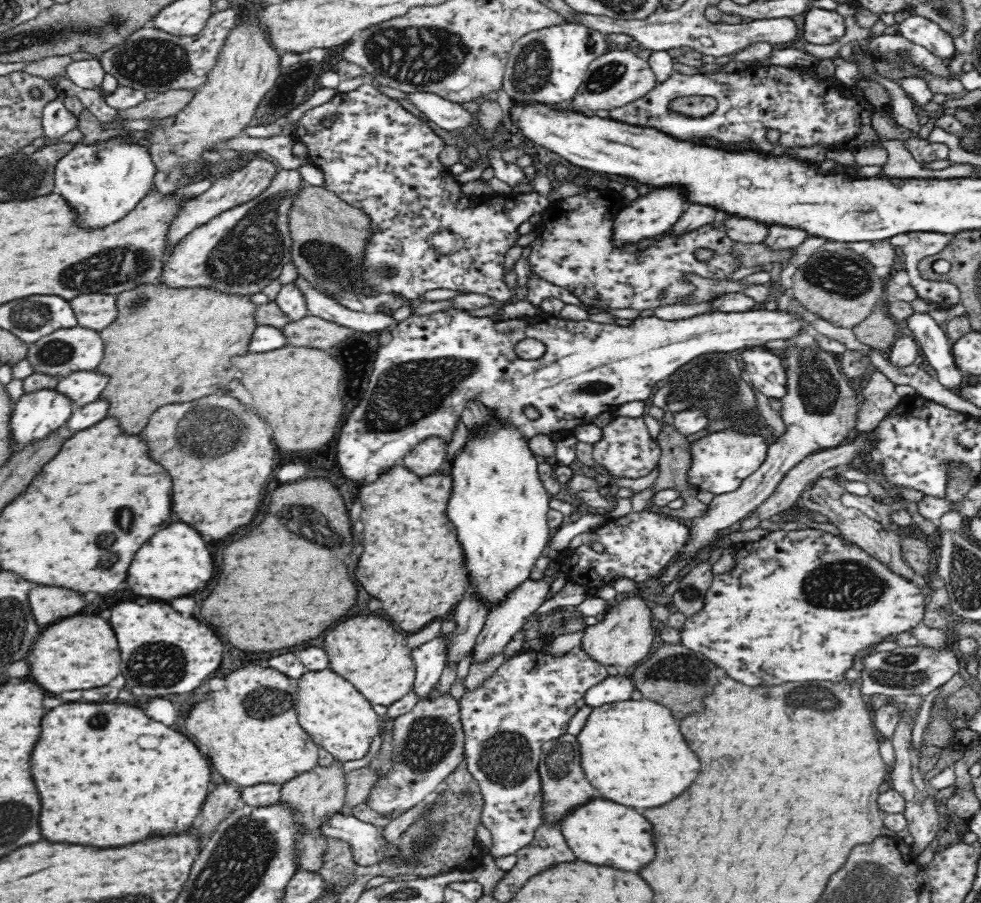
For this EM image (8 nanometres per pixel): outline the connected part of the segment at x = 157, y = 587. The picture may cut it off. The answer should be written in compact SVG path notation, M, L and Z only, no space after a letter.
M174 522L162 532L154 534L136 554L130 566L128 584L130 590L144 598L172 600L194 592L200 582L212 576L212 552L208 550L202 536L184 522Z

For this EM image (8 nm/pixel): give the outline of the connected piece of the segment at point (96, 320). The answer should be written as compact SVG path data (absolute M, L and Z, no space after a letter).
M82 294L70 300L70 306L82 328L101 331L118 316L116 297L111 294Z

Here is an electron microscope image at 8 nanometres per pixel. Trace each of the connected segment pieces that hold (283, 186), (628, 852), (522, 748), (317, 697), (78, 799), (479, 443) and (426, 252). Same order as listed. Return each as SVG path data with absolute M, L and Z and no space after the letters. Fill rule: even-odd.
M282 169L278 171L272 183L256 198L225 210L212 218L208 224L190 232L172 252L170 262L166 264L163 282L172 288L190 288L190 286L209 286L217 288L226 294L256 294L274 278L280 276L282 266L292 260L291 246L293 240L289 231L289 212L299 192L307 185L298 169Z
M590 800L590 804L562 816L557 826L576 858L584 862L638 872L654 858L652 824L634 808L614 804L612 800Z
M581 642L564 654L551 654L545 649L523 649L514 654L476 688L466 688L459 700L459 713L465 733L464 760L470 774L479 782L483 794L485 803L481 824L492 833L493 857L515 855L520 848L530 844L534 832L543 824L543 792L539 775L541 746L566 734L568 722L578 710L576 700L585 698L589 688L608 676L606 666L596 663L581 648Z
M332 670L306 672L297 678L297 690L298 702L296 702L295 708L298 710L299 723L316 744L326 748L330 754L333 754L335 760L340 762L361 758L368 752L372 738L380 730L380 716L374 711L373 704L370 704L370 701L362 696L348 680L344 680L342 676L338 676Z
M68 702L54 710L50 710L42 718L42 734L40 740L32 752L32 776L42 800L42 814L40 814L40 828L42 836L52 842L70 842L70 844L90 844L100 848L114 848L122 844L132 844L146 840L148 836L166 836L166 834L180 834L188 830L194 822L194 818L200 812L200 802L204 804L208 796L208 784L210 784L210 764L204 760L204 756L198 752L198 746L186 738L184 734L178 734L170 726L164 726L160 722L154 722L146 718L146 714L140 708L124 706L124 704L88 704L88 702Z
M491 412L491 419L486 420L482 426L478 428L467 429L467 440L465 446L460 449L458 455L452 459L452 496L450 496L450 502L448 502L448 516L452 520L452 524L456 526L458 530L458 540L466 552L466 566L468 566L468 572L470 576L476 576L476 580L472 582L472 588L474 588L475 594L489 604L489 608L492 609L498 602L502 602L506 598L506 594L510 590L514 590L518 584L522 584L524 580L528 579L532 568L534 568L534 562L546 553L548 542L551 538L552 529L548 527L548 510L550 510L551 495L544 489L544 484L538 476L538 464L539 458L534 455L534 452L530 449L529 442L522 432L520 432L511 422L507 422L505 419L498 419L494 413Z
M370 81L363 82L362 85L350 92L336 91L336 94L329 102L308 110L296 123L295 132L297 133L295 136L296 140L307 144L307 162L320 168L324 173L324 180L326 181L325 189L337 194L342 200L350 204L350 206L363 210L370 217L373 235L365 250L366 254L363 264L366 265L367 271L365 272L365 276L362 277L365 280L365 284L373 286L372 289L375 289L375 294L395 292L399 294L402 301L408 301L410 303L422 298L423 294L428 292L428 290L436 290L436 288L466 290L466 292L470 293L485 294L496 299L498 302L506 302L511 297L510 288L507 287L504 281L504 257L510 248L517 245L516 241L521 236L518 232L518 227L528 221L530 216L536 214L536 212L544 213L548 209L551 202L546 195L541 195L540 193L511 192L509 194L494 194L483 197L481 195L471 196L462 193L459 181L450 173L448 167L438 161L438 154L447 146L446 141L434 133L421 118L403 109L396 99L388 98L388 96L378 92L378 89ZM438 232L451 232L454 236L458 234L464 241L462 248L455 248L447 254L441 254L440 252L437 254L431 245L431 237L434 234L438 234Z

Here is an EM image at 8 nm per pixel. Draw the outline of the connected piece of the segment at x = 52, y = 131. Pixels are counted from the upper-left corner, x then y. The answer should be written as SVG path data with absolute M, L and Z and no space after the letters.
M58 97L44 107L42 124L43 136L48 136L51 141L59 141L71 130L82 127L79 116L66 109L66 106L62 104L62 97Z

